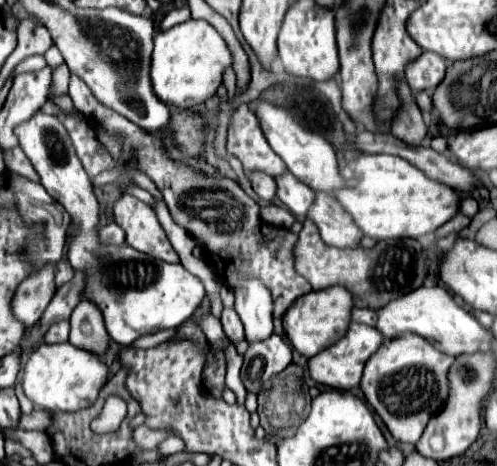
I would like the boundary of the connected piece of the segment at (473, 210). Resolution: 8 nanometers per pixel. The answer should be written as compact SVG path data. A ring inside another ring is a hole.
M466 197L461 200L459 210L466 216L473 217L479 211L479 205L473 197Z

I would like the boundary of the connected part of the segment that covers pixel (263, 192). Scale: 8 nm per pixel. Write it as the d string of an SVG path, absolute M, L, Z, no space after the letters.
M253 172L249 176L251 184L253 184L253 190L259 198L267 200L267 202L273 202L275 200L275 180L267 174L261 174L261 172Z

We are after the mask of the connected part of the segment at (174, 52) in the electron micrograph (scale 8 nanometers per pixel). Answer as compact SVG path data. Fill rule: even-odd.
M187 20L155 36L151 80L155 94L179 108L193 108L213 98L223 84L223 72L233 64L231 50L221 34L205 20Z

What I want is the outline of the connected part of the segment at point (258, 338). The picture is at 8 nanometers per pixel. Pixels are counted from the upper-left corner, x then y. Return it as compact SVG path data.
M249 280L235 292L235 312L245 326L247 342L263 342L273 334L273 302L269 290L259 280Z

